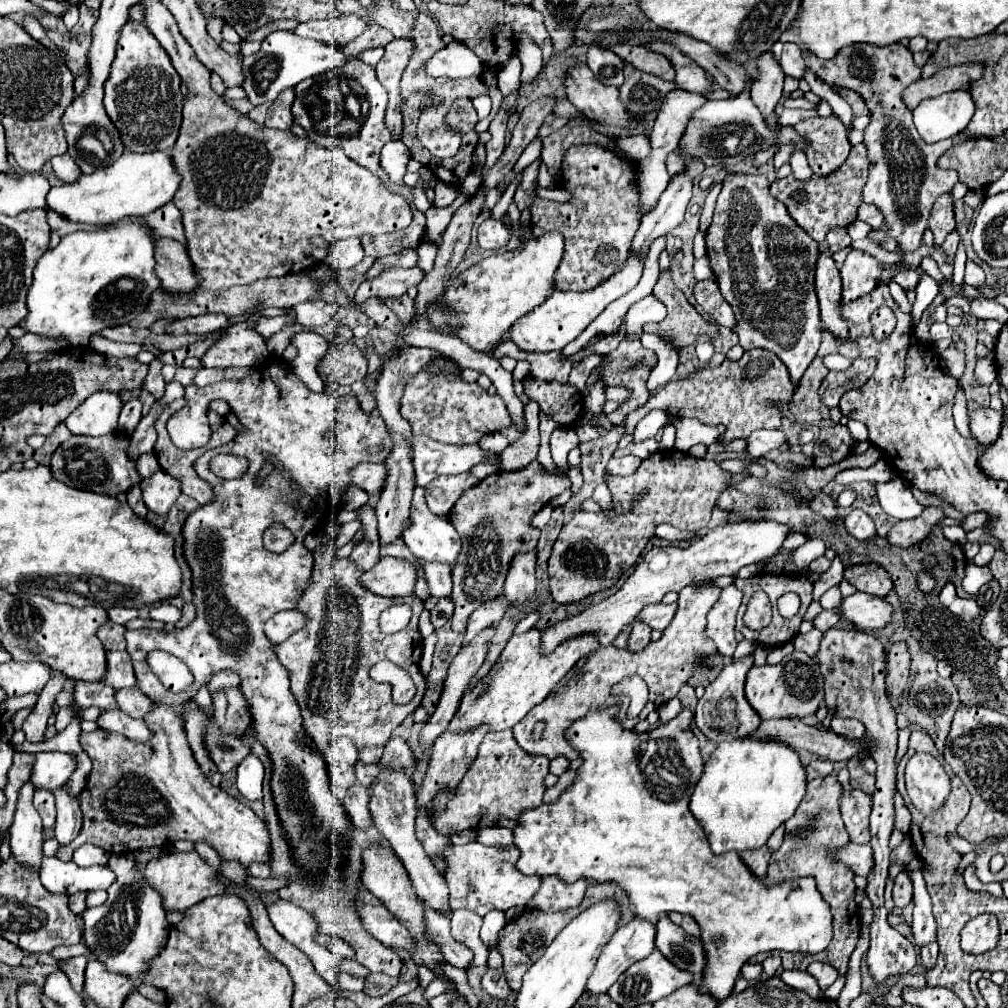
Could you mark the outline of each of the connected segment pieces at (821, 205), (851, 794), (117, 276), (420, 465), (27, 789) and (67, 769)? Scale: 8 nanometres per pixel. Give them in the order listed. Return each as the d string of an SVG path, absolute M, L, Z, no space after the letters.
M859 143L851 149L851 155L835 173L829 173L827 177L813 175L807 181L797 181L793 175L785 177L785 179L777 179L771 185L771 197L781 201L787 207L787 211L791 213L793 221L797 225L801 225L801 229L811 239L821 243L821 241L825 241L825 235L829 229L847 227L857 219L857 209L863 203L861 191L867 181L867 169L869 169L867 149L863 143Z
M847 767L837 773L837 779L843 783L845 793L841 797L841 817L849 831L853 843L869 843L871 829L869 829L869 813L871 813L871 797L859 789L851 789L849 785L849 771Z
M123 217L123 221L117 221L115 225L103 225L99 227L97 231L75 231L75 233L69 233L65 237L61 237L61 243L53 249L49 249L37 263L35 271L33 271L33 285L29 287L29 293L27 293L27 309L29 309L29 315L27 319L23 321L23 329L31 331L31 333L41 333L41 335L51 335L51 337L59 337L59 335L65 335L71 345L87 345L89 337L95 333L95 331L101 331L103 327L113 327L113 325L123 325L123 323L129 323L131 319L135 319L139 313L145 311L145 307L149 305L153 293L161 287L159 285L159 277L155 275L155 235L153 235L153 229L149 225L143 223L143 217Z
M413 437L413 467L415 483L427 485L439 475L453 475L469 471L475 463L485 459L479 445L445 445L429 437Z
M31 781L23 783L19 789L19 801L15 809L15 821L11 825L11 853L15 859L31 869L41 867L41 817L33 807Z
M35 753L35 767L31 781L35 787L55 789L63 785L71 773L77 769L77 757L73 753Z

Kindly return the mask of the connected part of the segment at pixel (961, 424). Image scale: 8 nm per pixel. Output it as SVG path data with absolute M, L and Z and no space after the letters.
M963 391L957 393L957 403L953 405L953 415L955 415L955 425L957 429L967 437L967 439L973 439L971 435L971 429L969 429L969 413L967 413L967 403L965 403L965 395Z

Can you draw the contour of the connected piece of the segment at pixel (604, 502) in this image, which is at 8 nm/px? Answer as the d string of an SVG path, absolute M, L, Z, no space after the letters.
M601 483L601 485L595 487L595 491L593 491L593 499L595 499L603 509L611 507L611 505L609 505L609 503L611 503L611 493L609 493L609 489L607 489L605 483Z

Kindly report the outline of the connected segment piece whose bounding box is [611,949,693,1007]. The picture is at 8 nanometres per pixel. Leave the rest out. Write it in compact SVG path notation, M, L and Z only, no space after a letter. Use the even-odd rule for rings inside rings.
M657 949L641 959L639 963L633 963L625 973L619 975L619 979L611 985L611 999L617 1001L619 1005L625 1005L627 1007L635 1007L635 1005L641 1005L641 999L643 1003L655 1003L667 995L671 995L675 989L687 985L693 981L693 975L691 973L683 973L681 969L677 969L675 965L671 965ZM643 995L643 997L641 997Z

